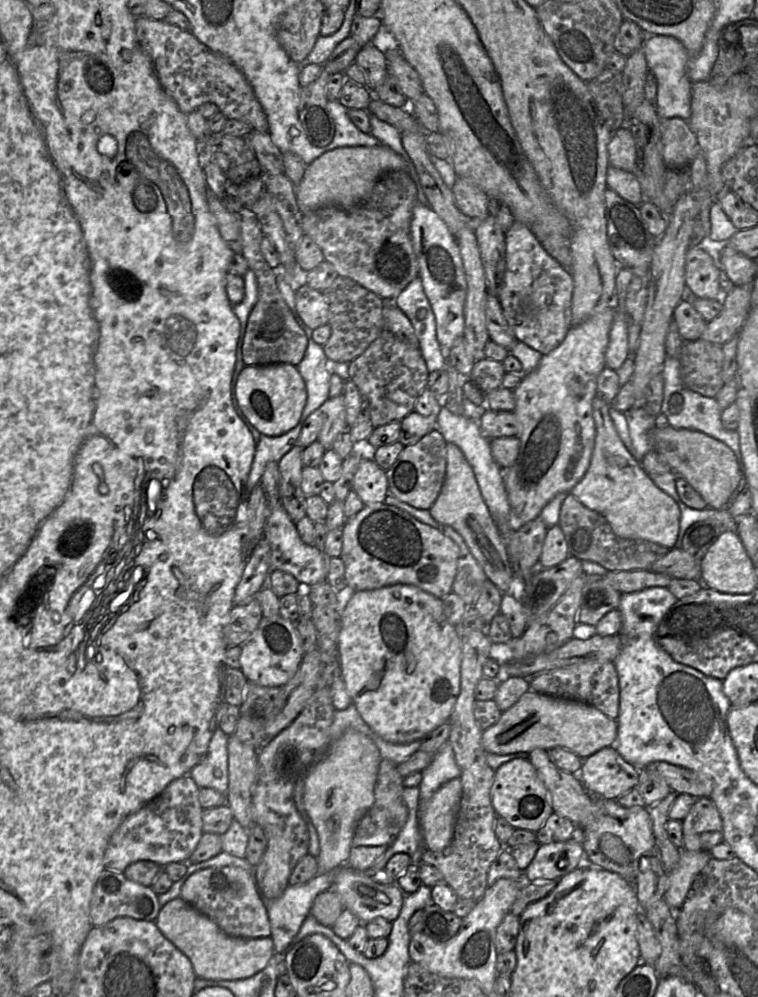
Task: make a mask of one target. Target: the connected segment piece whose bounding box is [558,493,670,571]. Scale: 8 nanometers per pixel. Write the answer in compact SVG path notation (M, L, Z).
M570 493L562 502L558 526L564 533L570 556L580 561L595 562L608 571L650 571L652 564L670 550L654 542L619 537L601 514L585 507Z

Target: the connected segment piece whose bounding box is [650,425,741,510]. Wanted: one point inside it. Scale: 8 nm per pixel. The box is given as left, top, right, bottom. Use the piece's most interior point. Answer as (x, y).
(708, 465)

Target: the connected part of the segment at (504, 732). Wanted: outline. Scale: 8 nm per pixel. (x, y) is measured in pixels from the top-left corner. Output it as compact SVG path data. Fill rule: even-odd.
M529 689L514 705L501 713L494 725L483 731L481 742L485 752L499 755L562 747L584 760L604 747L614 746L617 729L616 720L593 706Z

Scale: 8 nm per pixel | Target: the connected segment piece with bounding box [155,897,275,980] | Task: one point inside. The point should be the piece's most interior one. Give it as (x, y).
(214, 955)

